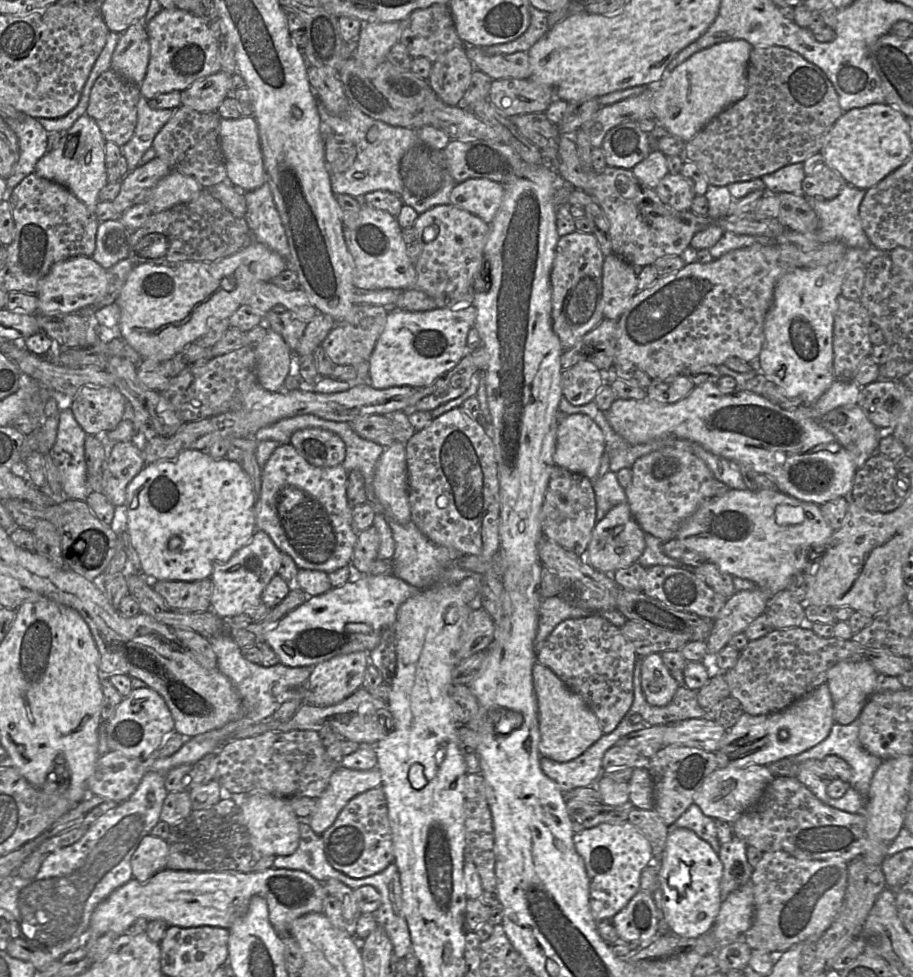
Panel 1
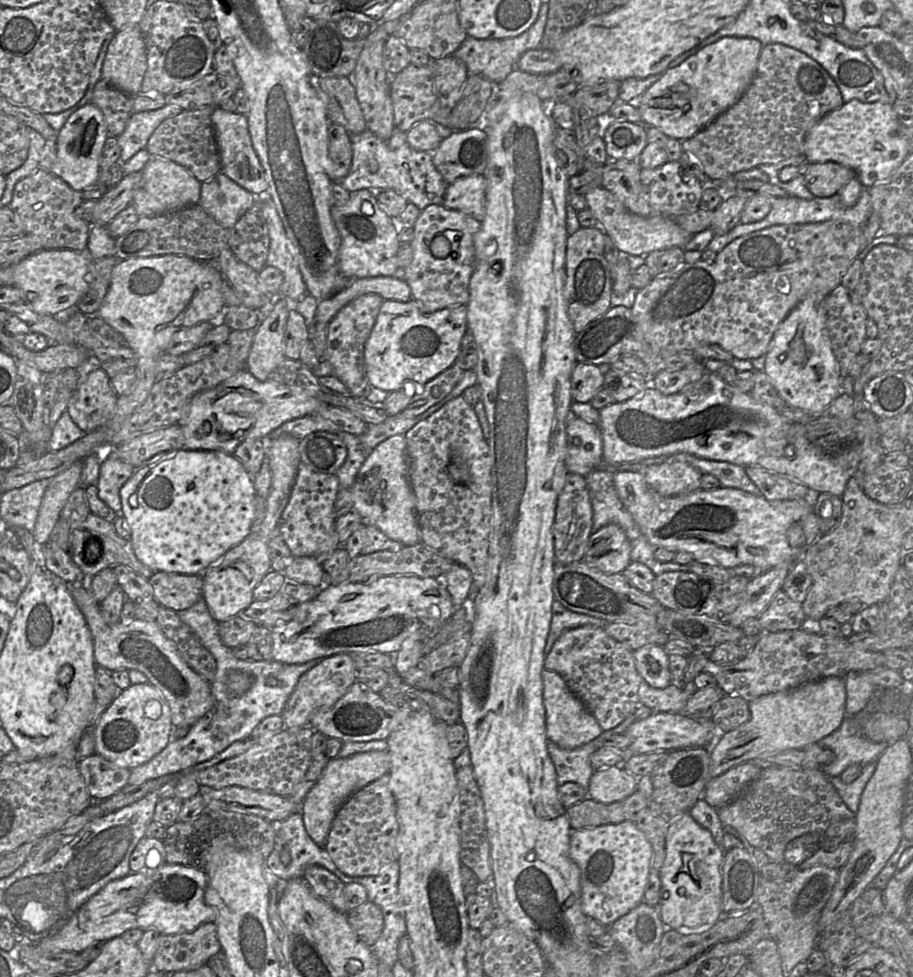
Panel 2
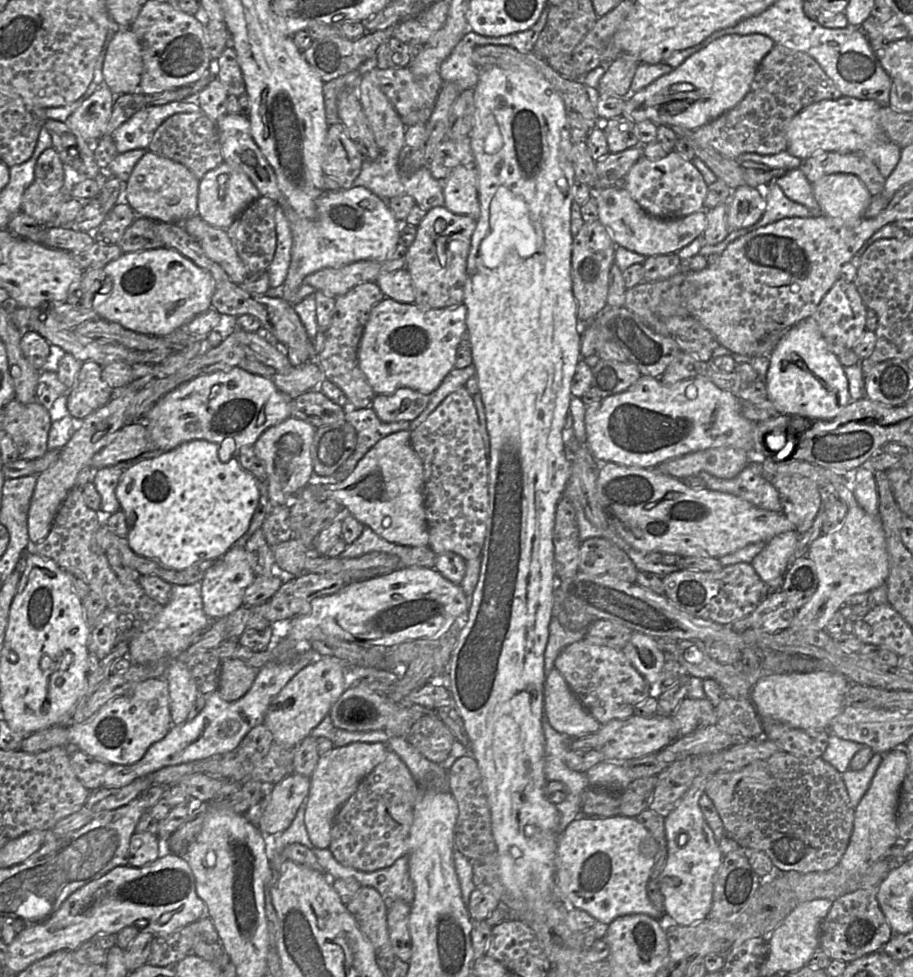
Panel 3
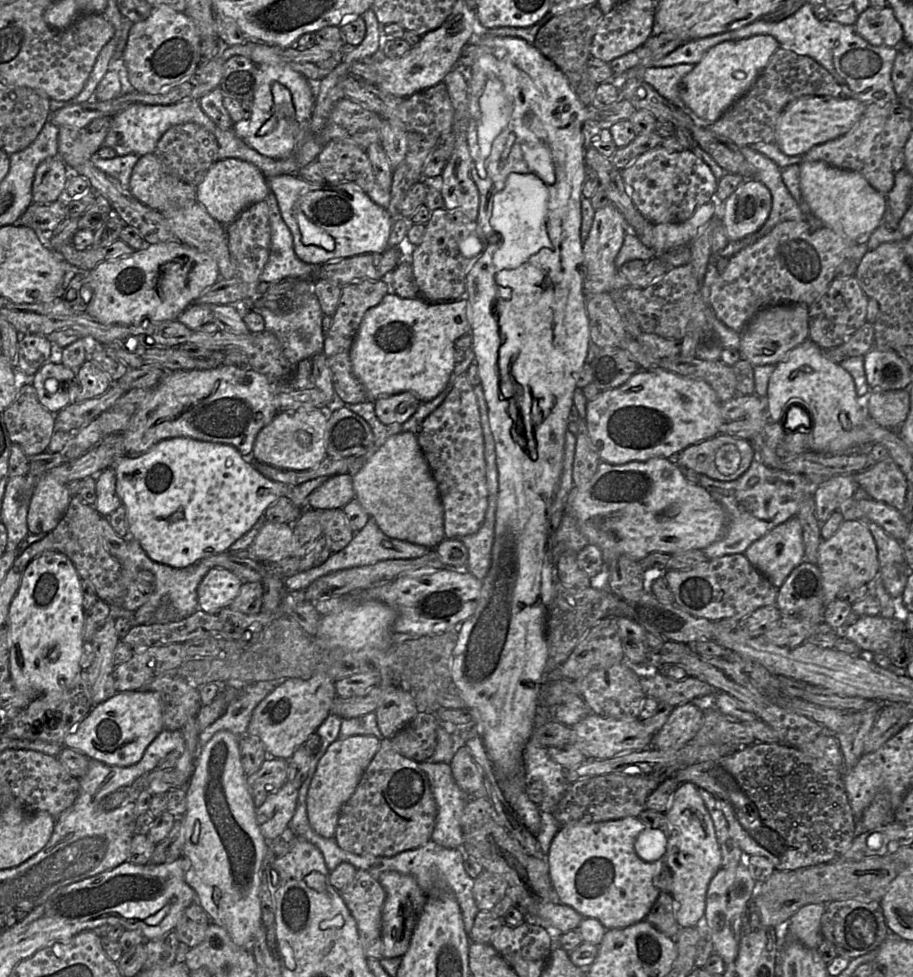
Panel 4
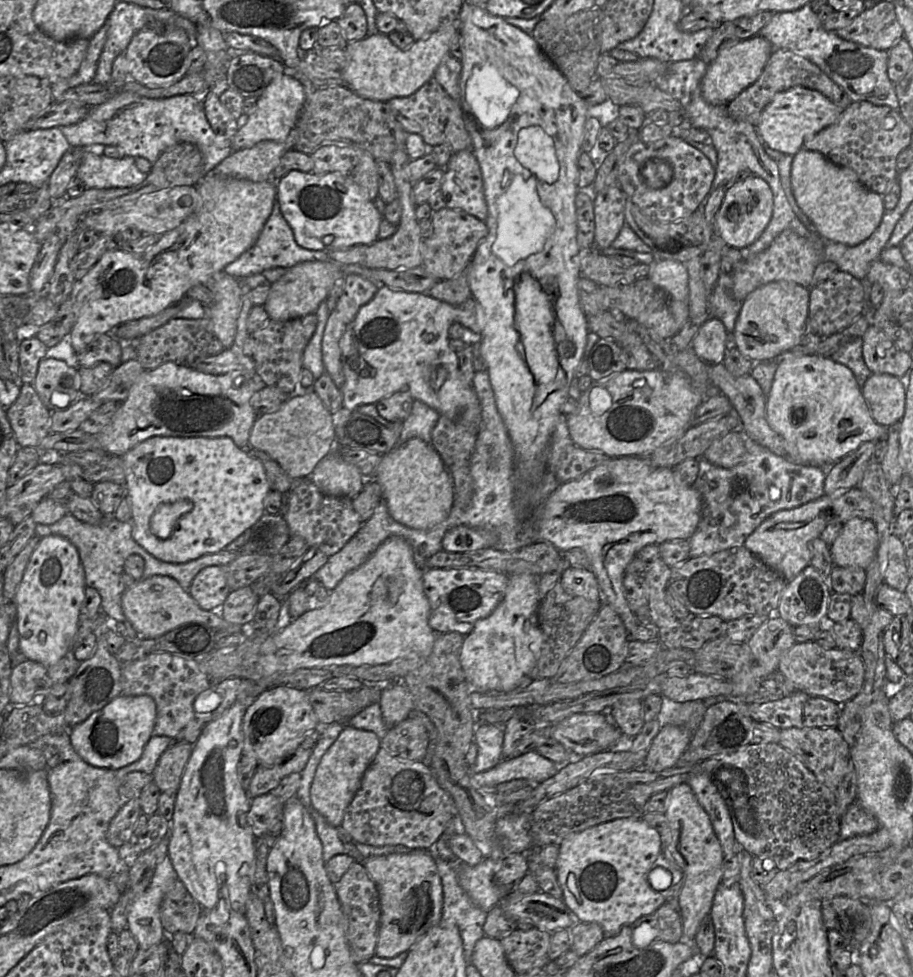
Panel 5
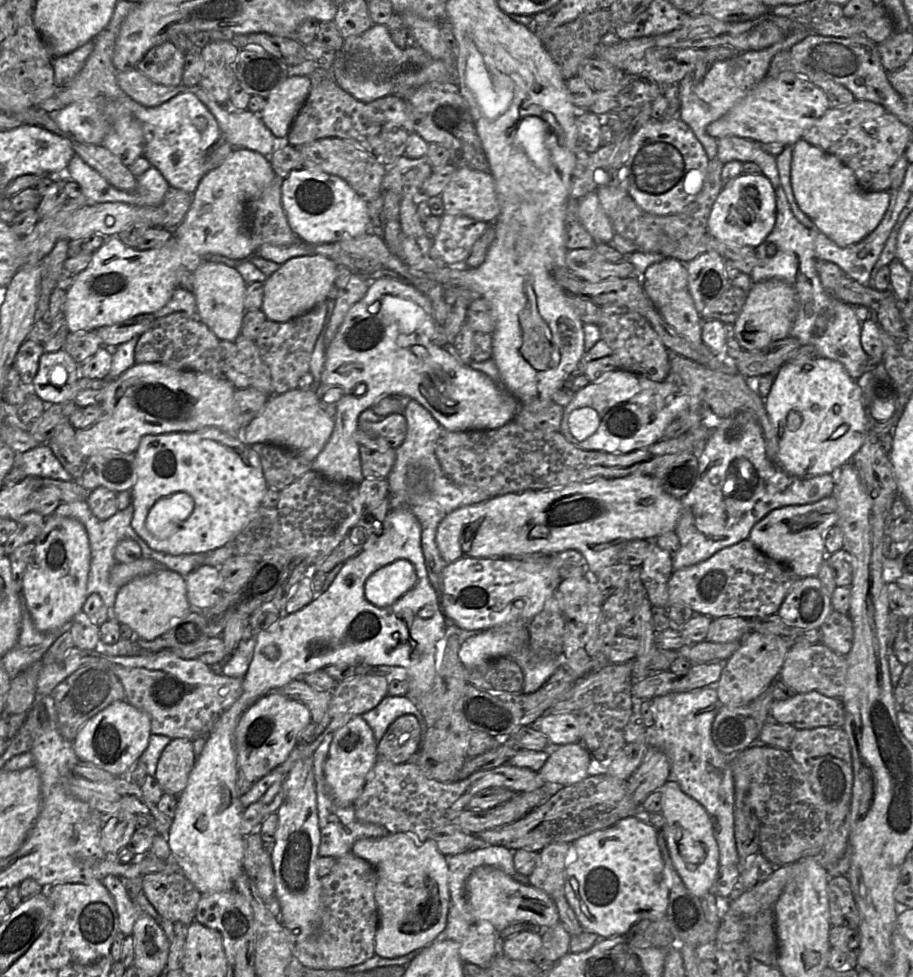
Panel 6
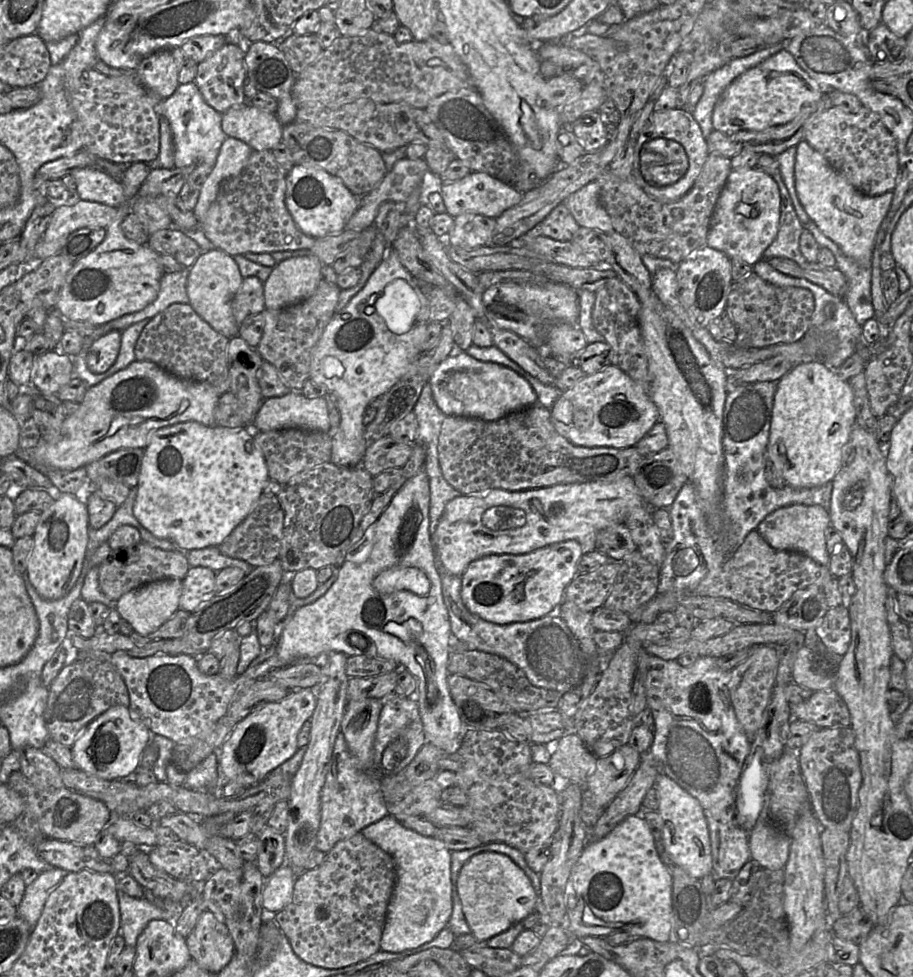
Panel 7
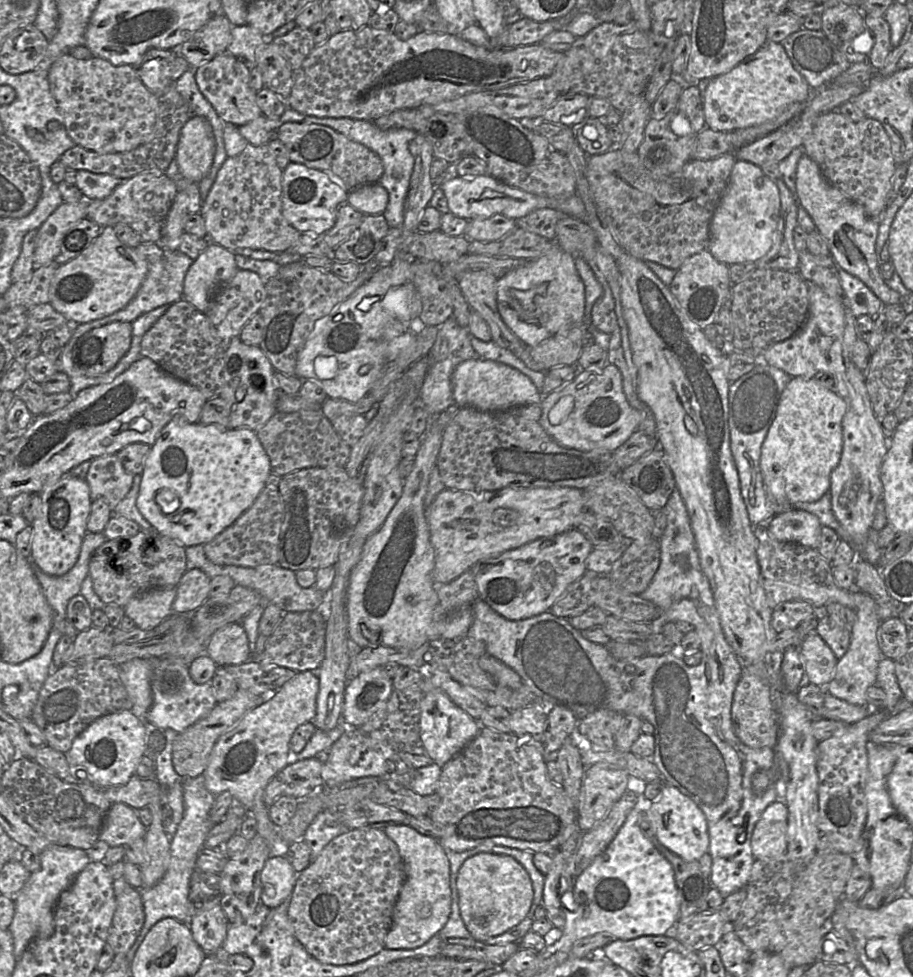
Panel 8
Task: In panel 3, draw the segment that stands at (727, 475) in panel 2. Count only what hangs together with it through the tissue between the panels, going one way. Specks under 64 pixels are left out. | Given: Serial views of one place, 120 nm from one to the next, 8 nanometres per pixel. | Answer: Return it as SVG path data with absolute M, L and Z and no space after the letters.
M748 465L735 478L722 479L707 472L700 472L706 488L733 494L753 505L774 512L782 512L777 489L761 474L754 472L755 465Z

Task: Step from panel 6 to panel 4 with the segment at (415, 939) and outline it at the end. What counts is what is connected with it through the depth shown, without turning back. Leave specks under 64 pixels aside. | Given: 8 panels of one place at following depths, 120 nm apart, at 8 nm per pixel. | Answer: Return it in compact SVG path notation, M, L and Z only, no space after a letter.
M397 871L383 872L379 877L386 898L382 909L382 955L383 958L402 957L409 948L413 931L420 919L428 896L416 879Z

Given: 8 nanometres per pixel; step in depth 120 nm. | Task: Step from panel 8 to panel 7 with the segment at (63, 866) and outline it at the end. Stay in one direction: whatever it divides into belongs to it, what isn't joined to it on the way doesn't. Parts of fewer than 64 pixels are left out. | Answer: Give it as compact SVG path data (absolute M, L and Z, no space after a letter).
M54 867L39 874L38 878L25 889L24 897L18 906L18 915L32 928L38 922L49 894L68 874Z

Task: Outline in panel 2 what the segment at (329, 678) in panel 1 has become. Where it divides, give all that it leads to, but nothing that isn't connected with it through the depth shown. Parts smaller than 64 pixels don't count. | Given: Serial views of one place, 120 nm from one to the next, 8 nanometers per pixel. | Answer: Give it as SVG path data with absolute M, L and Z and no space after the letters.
M336 654L320 660L313 668L301 675L288 698L281 716L284 728L308 726L311 717L318 711L331 707L356 682L357 668L349 654Z

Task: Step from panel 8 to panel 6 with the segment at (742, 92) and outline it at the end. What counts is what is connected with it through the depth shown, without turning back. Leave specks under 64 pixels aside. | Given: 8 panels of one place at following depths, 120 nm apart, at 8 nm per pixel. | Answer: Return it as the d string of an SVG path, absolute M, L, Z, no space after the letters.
M786 71L777 78L765 77L725 115L707 126L706 132L717 140L737 136L758 143L779 142L793 146L829 109L824 91L808 79Z

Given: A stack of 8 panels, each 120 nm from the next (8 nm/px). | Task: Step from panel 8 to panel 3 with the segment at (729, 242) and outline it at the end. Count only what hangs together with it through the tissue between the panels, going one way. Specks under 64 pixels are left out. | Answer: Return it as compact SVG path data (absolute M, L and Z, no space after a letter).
M742 185L732 190L727 201L727 224L731 230L752 226L763 216L766 199L762 189Z

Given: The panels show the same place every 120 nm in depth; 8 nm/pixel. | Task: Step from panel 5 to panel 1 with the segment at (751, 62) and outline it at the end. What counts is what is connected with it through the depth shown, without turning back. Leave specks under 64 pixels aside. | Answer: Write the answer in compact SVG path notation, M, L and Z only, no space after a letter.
M742 39L721 42L693 54L666 78L648 84L655 88L651 108L656 125L661 125L670 135L684 142L690 141L722 111L744 98L748 89L747 69L752 50L752 45Z

